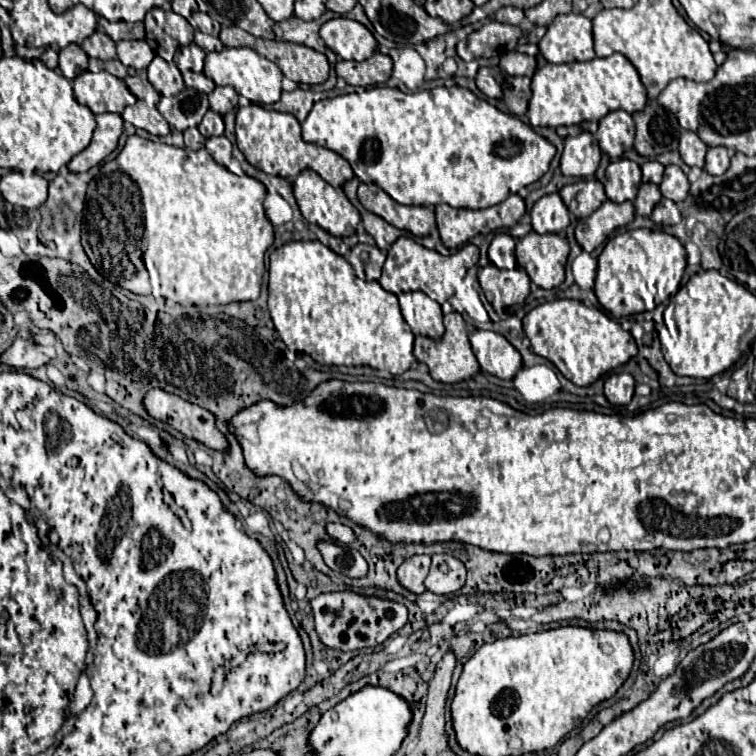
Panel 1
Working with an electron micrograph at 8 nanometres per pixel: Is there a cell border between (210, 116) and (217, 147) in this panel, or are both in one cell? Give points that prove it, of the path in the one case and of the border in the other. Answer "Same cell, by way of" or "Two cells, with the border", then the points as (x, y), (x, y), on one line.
Two cells, with the border (205, 146), (207, 146), (207, 140), (209, 140), (209, 138), (219, 138), (219, 136), (225, 136)

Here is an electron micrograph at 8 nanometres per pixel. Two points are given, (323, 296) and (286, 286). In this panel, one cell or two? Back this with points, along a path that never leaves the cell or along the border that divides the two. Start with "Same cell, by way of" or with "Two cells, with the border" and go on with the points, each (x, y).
Same cell, by way of (305, 285)

